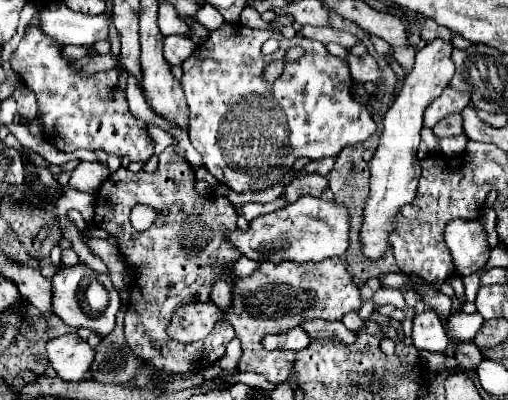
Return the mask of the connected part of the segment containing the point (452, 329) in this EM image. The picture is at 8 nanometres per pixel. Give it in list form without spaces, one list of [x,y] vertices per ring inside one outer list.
[[[450,311],[448,313],[448,319],[446,319],[446,331],[450,335],[450,341],[452,341],[452,349],[456,349],[456,345],[460,343],[468,343],[468,341],[474,341],[476,333],[480,331],[484,319],[480,313],[474,313],[474,315],[466,315],[464,311]]]

